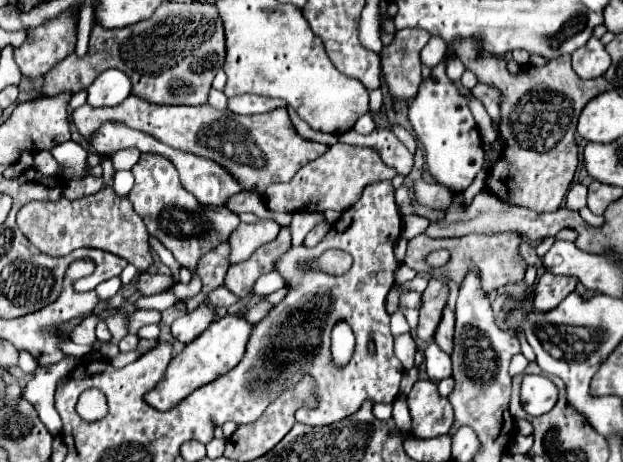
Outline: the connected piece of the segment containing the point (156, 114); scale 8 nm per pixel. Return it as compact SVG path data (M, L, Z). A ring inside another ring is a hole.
M128 96L122 104L112 108L92 108L84 104L74 110L72 122L88 144L92 142L94 132L104 122L120 122L134 130L142 130L168 146L174 146L178 150L192 150L192 154L210 158L226 166L226 170L230 170L240 180L244 190L256 194L262 194L262 190L266 190L270 182L288 182L296 168L306 166L328 150L326 144L306 142L302 136L298 136L286 108L254 116L238 116L230 110L216 110L210 104L150 106L140 98Z

